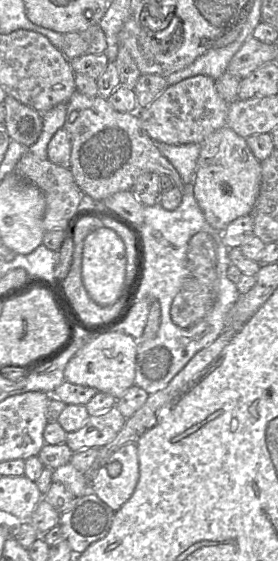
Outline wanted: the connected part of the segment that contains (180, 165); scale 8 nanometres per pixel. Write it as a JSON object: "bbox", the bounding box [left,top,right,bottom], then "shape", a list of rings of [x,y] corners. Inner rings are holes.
{"bbox":[157,143,201,184],"shape":[[[157,143],[161,154],[174,166],[184,184],[194,184],[201,143],[171,145]]]}

